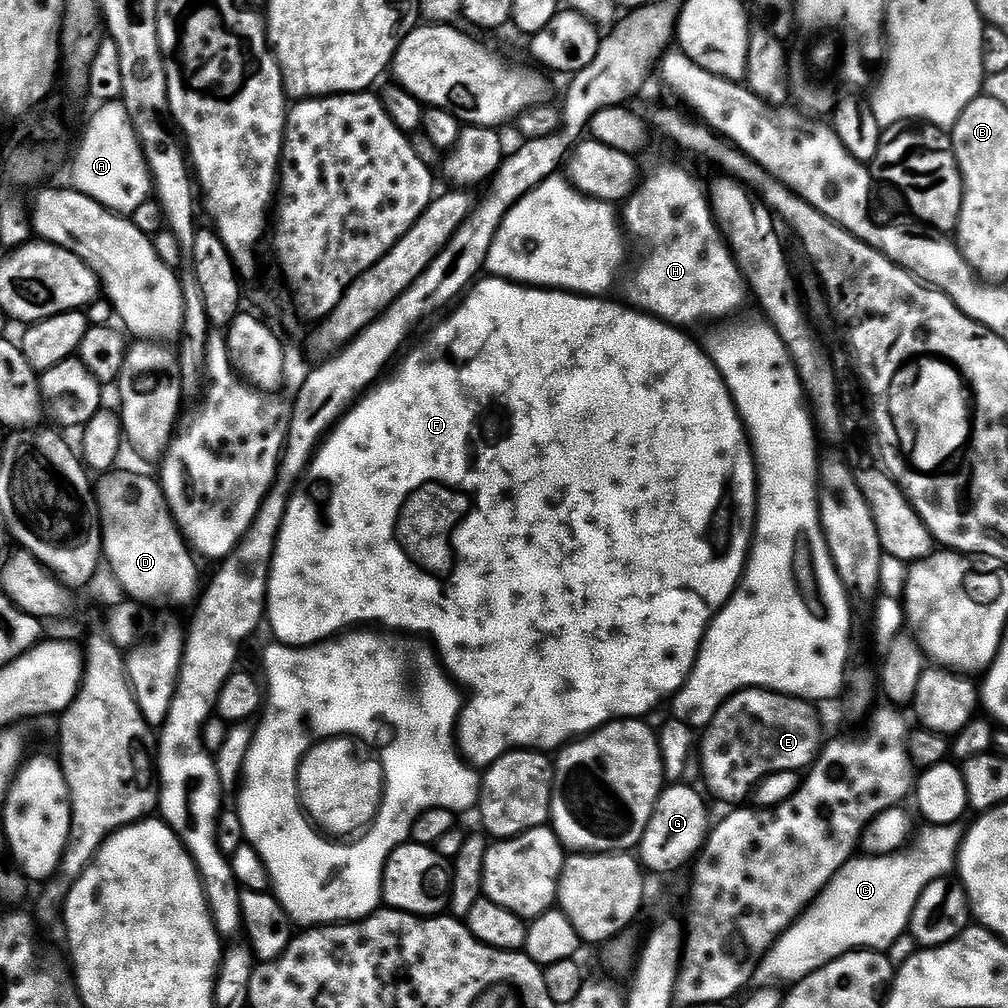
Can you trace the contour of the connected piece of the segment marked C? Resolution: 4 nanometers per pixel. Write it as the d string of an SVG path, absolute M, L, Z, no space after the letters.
M937 824L925 827L916 849L909 856L866 856L857 855L848 860L834 874L834 878L820 891L819 896L800 913L800 917L788 927L780 939L765 954L762 968L772 976L781 976L787 982L804 980L810 974L822 970L830 962L857 950L888 950L888 947L909 931L912 911L918 898L930 886L930 882L953 875L958 864L960 846L964 842L965 829L960 824Z

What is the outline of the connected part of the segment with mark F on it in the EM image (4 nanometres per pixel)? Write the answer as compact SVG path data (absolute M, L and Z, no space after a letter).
M480 278L480 279L477 279L477 280L476 280L476 281L475 281L475 283L473 283L473 284L472 284L472 285L471 285L471 288L470 288L470 291L469 291L469 292L468 292L468 293L467 293L467 295L465 295L465 296L464 296L464 297L463 297L463 299L461 299L461 300L460 300L460 301L459 301L459 303L457 303L457 304L456 304L456 305L455 305L455 307L453 307L453 308L452 308L452 309L451 309L451 311L452 311L452 310L453 310L453 312L452 312L452 313L450 313L450 314L449 314L449 316L448 316L448 317L446 317L446 318L445 318L445 320L444 320L444 321L442 321L442 322L441 322L441 324L440 324L440 325L438 325L438 326L437 326L437 328L436 328L436 329L434 329L434 330L433 330L433 332L432 332L432 333L430 333L430 334L429 334L429 336L428 336L428 337L426 337L426 338L425 338L425 340L424 340L424 341L422 341L422 342L421 342L421 344L420 344L420 345L418 345L418 346L417 346L417 348L416 348L416 349L414 349L414 350L413 350L413 352L412 352L412 353L410 353L410 354L409 354L409 356L408 356L408 357L406 357L406 358L405 358L405 360L404 360L404 361L402 361L402 362L401 362L401 364L400 364L400 369L398 369L398 370L397 370L397 372L396 372L396 373L394 373L394 374L393 374L393 376L392 376L392 380L388 380L388 381L386 381L386 380L387 380L387 379L385 379L385 380L384 380L384 381L383 381L383 382L380 382L380 383L377 383L377 384L376 384L376 385L375 385L375 387L373 387L373 388L372 388L372 389L371 389L371 391L369 391L369 392L368 392L368 393L367 393L367 394L365 394L365 395L363 395L363 396L361 396L361 397L360 397L360 399L359 399L359 400L357 400L357 401L356 401L356 403L355 403L355 404L353 404L353 405L352 405L352 407L351 407L351 408L349 408L349 409L348 409L348 411L347 411L347 412L345 412L345 413L344 413L344 415L343 415L343 416L341 416L341 417L340 417L340 423L339 423L339 424L337 424L337 425L336 425L336 427L335 427L335 428L333 428L333 429L332 429L332 431L331 431L331 432L329 432L329 433L328 433L328 435L327 435L327 437L326 437L326 439L325 439L325 440L324 440L324 441L323 441L323 443L321 443L321 445L320 445L320 447L319 447L319 448L317 448L317 450L316 450L316 455L315 455L315 456L313 456L313 458L312 458L312 462L311 462L311 464L309 464L309 466L308 466L308 470L307 470L307 472L305 472L305 473L304 473L304 475L303 475L303 477L302 477L302 479L301 479L301 481L300 481L300 483L299 483L299 484L297 484L297 486L296 486L296 491L295 491L295 492L293 492L293 494L292 494L292 499L291 499L291 500L289 500L289 502L288 502L288 509L287 509L287 510L286 510L286 518L285 518L285 519L284 519L284 521L283 521L283 522L282 522L282 530L281 530L281 531L280 531L280 533L279 533L279 534L278 534L278 542L277 542L277 543L276 543L276 549L275 549L275 550L274 550L274 554L273 554L273 555L272 555L272 569L271 569L271 570L270 570L270 574L269 574L269 575L268 575L268 603L267 603L267 605L266 605L266 624L267 624L267 627L269 627L269 626L270 626L270 627L272 627L272 632L273 632L273 634L274 634L274 635L276 635L276 636L273 636L273 637L275 637L275 639L276 639L276 640L277 640L277 641L279 641L279 643L281 643L281 644L283 644L283 645L285 645L285 646L287 646L287 647L290 647L290 648L307 648L307 647L308 647L308 645L310 645L310 644L321 644L321 643L322 643L322 641L323 641L323 640L331 640L331 639L333 639L333 638L335 638L335 637L337 637L337 636L339 636L339 635L341 635L341 633L343 633L343 632L344 632L344 631L345 631L345 630L348 630L348 629L351 629L351 628L352 628L352 627L353 627L353 626L384 626L384 625L380 625L380 624L386 624L386 625L387 625L387 626L388 626L388 627L390 627L390 628L387 628L387 629L390 629L390 630L396 630L396 629L392 629L392 628L402 628L402 629L404 629L404 630L408 630L408 631L410 631L410 632L408 632L408 633L410 633L410 634L423 634L423 635L424 635L424 636L425 636L425 637L428 637L428 636L432 636L432 637L428 637L428 638L430 638L430 640L431 640L431 643L432 643L432 644L433 644L433 645L434 645L434 648L435 648L435 651L436 651L436 652L437 652L437 653L438 653L438 655L439 655L439 657L440 657L440 659L441 659L441 661L442 661L442 663L443 663L443 665L444 665L444 667L445 667L445 669L448 669L448 670L449 670L449 671L450 671L450 672L451 672L451 673L452 673L452 674L453 674L453 675L456 675L456 676L459 676L459 675L458 675L458 674L462 674L462 677L461 677L461 679L462 679L462 684L463 684L463 687L464 687L464 688L465 688L465 687L467 687L467 686L468 686L468 685L469 685L469 684L472 684L472 688L476 688L476 704L472 704L472 708L466 708L466 714L465 714L465 716L464 716L464 717L462 717L462 718L463 718L463 720L464 720L464 728L463 728L463 730L462 730L462 731L461 731L461 733L462 733L462 734L463 734L463 735L464 735L464 740L463 740L463 741L462 741L462 742L461 742L461 744L460 744L460 745L458 745L458 748L459 748L459 751L460 751L460 752L461 752L461 753L462 753L462 756L463 756L463 759L464 759L464 760L465 760L465 761L467 761L467 763L468 763L468 764L469 764L469 765L472 765L472 766L475 766L475 767L476 767L476 768L477 768L477 769L480 769L480 770L484 770L484 769L487 769L487 767L488 767L488 765L490 765L490 764L493 764L493 763L494 763L494 762L495 762L495 760L497 760L497 759L498 759L498 758L502 758L502 757L503 757L503 756L505 756L505 755L506 755L506 753L508 753L508 752L510 752L510 751L513 751L513 750L549 750L549 749L548 749L548 748L553 748L553 750L559 750L559 749L561 749L561 748L563 748L563 747L565 747L565 745L567 745L567 744L568 744L568 743L569 743L569 742L571 742L571 741L573 741L573 740L575 740L575 739L577 739L577 738L579 738L579 737L581 737L581 736L587 736L587 735L588 735L588 733L589 733L589 732L594 732L594 731L596 731L596 729L597 729L597 728L602 728L602 727L604 727L604 725L606 725L606 724L611 724L611 723L612 723L612 721L614 721L614 720L622 720L622 719L625 719L625 718L644 718L644 717L647 717L647 715L646 715L646 714L647 714L647 712L648 712L648 711L650 711L650 710L651 710L651 708L656 708L656 707L658 707L658 706L659 706L659 704L660 704L660 703L662 703L662 702L663 702L663 700L664 700L664 699L665 699L665 700L664 700L664 703L665 703L665 701L667 701L667 700L668 700L668 699L669 699L669 698L671 698L671 697L673 697L673 696L675 696L675 695L676 695L676 693L677 693L677 692L679 692L679 691L680 691L680 688L681 688L681 686L682 686L682 685L683 685L683 684L685 684L685 682L687 682L687 681L688 681L688 675L690 675L690 674L691 674L691 673L692 673L692 668L693 668L693 666L694 666L694 665L696 665L696 659L697 659L697 658L698 658L698 654L699 654L699 653L700 653L700 647L701 647L701 646L702 646L702 642L703 642L703 641L704 641L704 636L705 636L705 635L706 635L706 634L707 634L707 632L708 632L708 628L709 628L709 627L710 627L710 626L711 626L711 625L712 625L712 620L713 620L713 618L714 618L714 617L716 617L716 616L717 616L717 615L718 615L718 614L719 614L719 612L721 612L721 611L722 611L722 610L723 610L723 609L724 609L724 605L725 605L725 604L727 604L727 603L728 603L728 600L729 600L729 598L731 598L731 596L733 596L733 595L734 595L734 593L736 593L736 588L737 588L737 586L739 586L739 585L740 585L740 577L741 577L741 576L743 576L743 575L744 575L744 566L745 566L745 564L747 564L747 562L748 562L748 553L749 553L749 551L750 551L750 549L751 549L751 547L752 547L752 542L753 542L753 539L754 539L754 529L755 529L755 526L756 526L756 493L757 493L757 491L758 491L758 485L757 485L757 483L756 483L756 457L755 457L755 456L753 456L753 454L752 454L752 446L751 446L751 443L750 443L750 441L749 441L749 439L748 439L748 433L747 433L747 431L746 431L746 429L745 429L745 426L744 426L744 422L743 422L743 420L741 420L741 418L740 418L740 412L739 412L739 410L737 410L737 408L736 408L736 403L735 403L735 402L733 402L733 400L732 400L732 395L731 395L731 394L730 394L730 390L729 390L729 389L728 389L728 387L727 387L727 386L726 386L726 382L725 382L725 381L724 381L724 379L723 379L723 378L722 378L722 374L721 374L721 373L720 373L720 371L718 371L718 370L717 370L717 369L716 369L716 367L715 367L715 366L714 366L714 362L713 362L713 361L712 361L712 360L711 360L711 358L709 358L709 356L708 356L708 353L707 353L707 351L705 351L705 349L704 349L704 348L703 348L703 347L701 347L701 345L700 345L700 348L699 348L699 346L698 346L698 345L696 345L696 344L695 344L695 342L694 342L694 341L692 341L692 340L691 340L691 338L690 338L690 337L688 337L688 336L687 336L687 334L686 334L686 333L684 333L684 332L687 332L687 331L684 331L684 330L681 330L681 329L680 329L680 328L679 328L679 327L676 327L676 326L673 326L673 325L671 325L671 324L665 324L665 323L664 323L664 321L663 321L663 320L658 320L658 319L656 319L656 317L655 317L655 316L650 316L650 315L648 315L648 313L647 313L647 312L645 312L645 311L643 311L643 310L637 310L637 309L636 309L636 308L635 308L635 307L632 307L632 306L627 306L627 307L628 307L628 308L623 308L623 306L622 306L622 305L620 305L620 304L611 304L611 302L610 302L610 301L608 301L608 300L604 300L604 299L608 299L608 298L597 298L597 297L594 297L594 296L590 296L590 295L587 295L587 294L577 294L577 293L574 293L574 292L566 292L566 291L563 291L563 290L549 290L549 289L546 289L546 288L537 288L537 287L535 287L535 286L525 286L525 285L523 285L523 284L517 284L517 283L515 283L515 282L513 282L513 281L511 281L511 280L501 280L501 279L499 279L499 278L487 278L487 279L488 279L488 280L484 280L484 279L485 279L485 278Z

